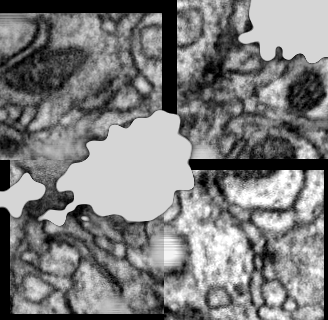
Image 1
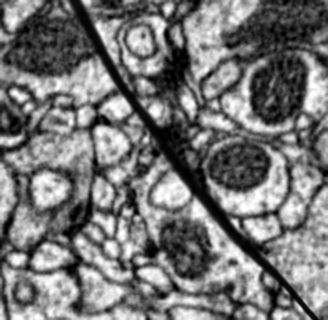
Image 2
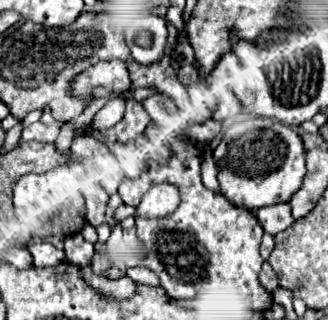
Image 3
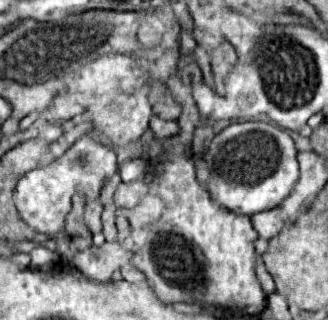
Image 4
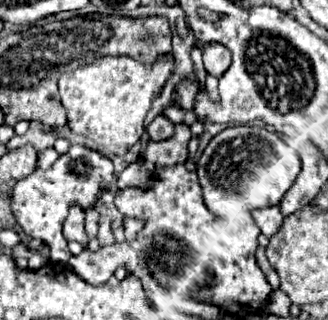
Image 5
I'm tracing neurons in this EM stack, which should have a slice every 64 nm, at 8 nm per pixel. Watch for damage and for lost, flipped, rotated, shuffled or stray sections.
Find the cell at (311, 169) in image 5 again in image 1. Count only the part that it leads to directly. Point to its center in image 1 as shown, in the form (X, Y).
(311, 204)

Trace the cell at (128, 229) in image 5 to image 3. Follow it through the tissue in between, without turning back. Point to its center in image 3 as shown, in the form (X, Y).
(161, 200)

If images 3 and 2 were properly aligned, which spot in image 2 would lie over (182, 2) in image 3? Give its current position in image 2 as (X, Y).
(174, 7)

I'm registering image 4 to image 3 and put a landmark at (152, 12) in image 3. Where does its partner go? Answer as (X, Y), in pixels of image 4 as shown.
(156, 9)

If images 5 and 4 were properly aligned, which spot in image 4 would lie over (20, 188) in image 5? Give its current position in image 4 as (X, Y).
(24, 183)

